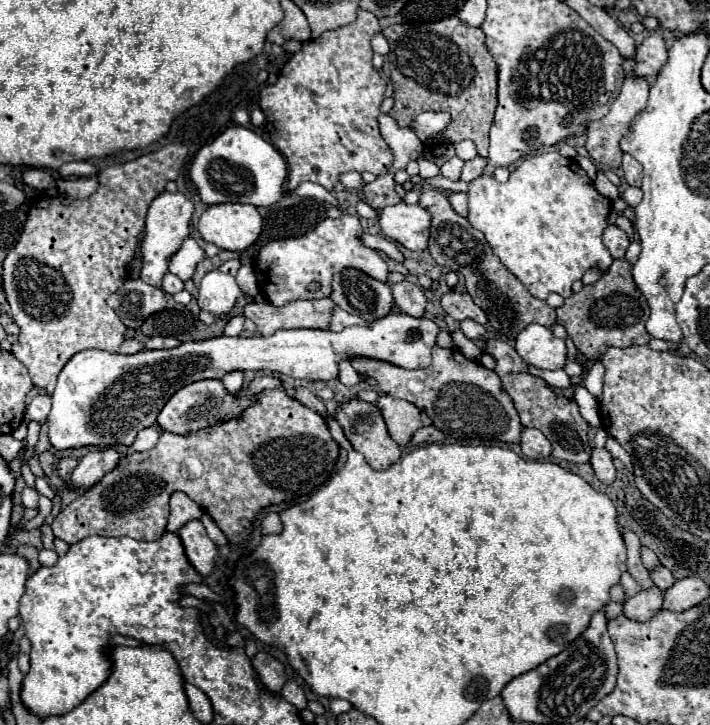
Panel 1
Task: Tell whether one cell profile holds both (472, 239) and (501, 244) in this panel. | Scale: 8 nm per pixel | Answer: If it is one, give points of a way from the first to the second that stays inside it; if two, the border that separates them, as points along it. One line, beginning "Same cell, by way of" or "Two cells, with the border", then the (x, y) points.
Two cells, with the border (466, 217), (474, 228), (484, 233), (486, 240), (492, 247), (493, 253), (522, 282), (528, 289), (528, 292), (540, 300), (545, 300)

